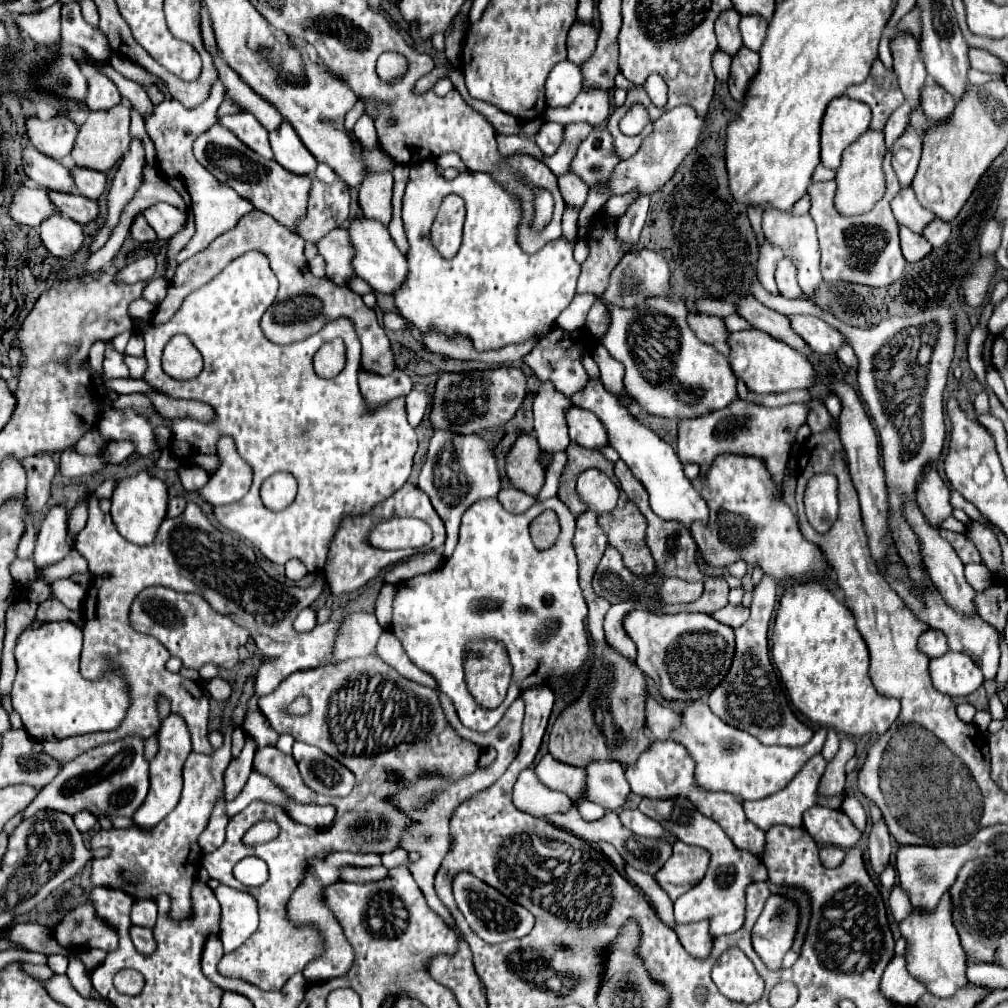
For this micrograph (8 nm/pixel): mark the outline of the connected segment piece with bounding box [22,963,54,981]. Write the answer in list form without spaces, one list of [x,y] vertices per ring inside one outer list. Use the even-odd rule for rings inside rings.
[[[22,963],[24,969],[30,969],[30,975],[34,975],[36,979],[42,979],[42,981],[48,981],[54,977],[54,971],[50,967],[44,967],[44,965],[30,965],[30,963]]]

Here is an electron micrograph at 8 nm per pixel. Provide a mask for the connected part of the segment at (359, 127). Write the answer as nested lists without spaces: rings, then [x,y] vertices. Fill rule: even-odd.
[[[364,113],[364,115],[358,119],[358,123],[354,125],[352,135],[356,137],[356,141],[360,143],[360,147],[362,147],[364,151],[380,149],[378,135],[376,135],[376,129],[374,129],[374,121],[370,121],[370,117],[366,117],[366,113]]]

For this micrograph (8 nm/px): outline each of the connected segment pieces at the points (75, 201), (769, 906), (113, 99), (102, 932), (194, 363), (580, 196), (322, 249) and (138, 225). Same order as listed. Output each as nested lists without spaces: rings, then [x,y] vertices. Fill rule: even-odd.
[[[50,193],[50,199],[54,199],[54,203],[58,205],[58,209],[62,211],[64,217],[70,217],[72,221],[76,221],[80,225],[88,225],[98,219],[100,207],[92,199],[86,199],[82,195],[66,197],[66,193]]]
[[[776,893],[768,897],[764,911],[752,929],[752,947],[768,969],[780,969],[784,955],[790,951],[790,947],[794,943],[794,937],[798,931],[798,921],[800,921],[800,909],[792,899],[786,899],[784,895],[776,895]]]
[[[94,71],[88,77],[88,97],[86,97],[86,105],[92,111],[108,111],[112,107],[118,105],[118,101],[122,101],[116,85],[102,73]]]
[[[94,903],[68,911],[54,937],[62,947],[98,947],[104,951],[118,947],[118,931],[98,917]]]
[[[172,337],[162,353],[162,369],[172,379],[190,381],[202,371],[202,357],[186,337]]]
[[[564,173],[558,177],[558,185],[560,185],[560,193],[566,201],[568,207],[572,209],[582,209],[588,197],[588,187],[582,185],[582,181],[578,181],[578,177],[574,177],[572,173]]]
[[[338,227],[330,231],[316,247],[318,247],[318,253],[326,261],[326,277],[340,287],[348,287],[350,279],[356,277],[352,269],[354,247],[350,243],[348,229]]]
[[[136,217],[134,225],[132,225],[132,229],[130,229],[130,235],[132,235],[132,239],[136,239],[138,243],[152,243],[152,241],[158,239],[158,237],[156,237],[156,231],[146,223],[144,217]]]

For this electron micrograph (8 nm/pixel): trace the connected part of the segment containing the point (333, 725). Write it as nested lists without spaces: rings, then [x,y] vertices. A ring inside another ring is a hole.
[[[368,655],[368,657],[364,657],[364,659],[348,659],[348,661],[342,661],[342,663],[338,663],[338,665],[332,665],[332,667],[318,667],[318,669],[304,669],[304,671],[298,671],[298,673],[292,673],[292,675],[290,675],[288,679],[284,679],[284,681],[282,681],[282,683],[278,685],[278,689],[274,689],[274,691],[272,691],[272,693],[268,693],[268,695],[262,695],[262,697],[258,699],[258,707],[260,707],[260,711],[262,711],[262,713],[266,715],[266,719],[270,721],[270,725],[272,725],[272,727],[274,727],[274,729],[276,729],[278,733],[290,733],[290,735],[294,735],[294,738],[297,741],[307,742],[307,743],[310,743],[310,745],[314,745],[314,747],[320,747],[320,749],[324,749],[324,751],[328,751],[328,753],[330,753],[330,757],[338,757],[338,761],[340,761],[340,763],[344,763],[344,765],[346,765],[346,767],[348,767],[348,769],[350,769],[350,771],[352,771],[352,773],[356,775],[356,787],[354,787],[354,791],[352,791],[352,793],[350,793],[348,797],[320,797],[319,795],[316,795],[314,792],[312,792],[304,784],[302,777],[300,777],[300,771],[298,771],[296,761],[292,759],[292,755],[286,755],[286,753],[282,753],[282,751],[280,751],[280,749],[276,749],[276,747],[264,747],[264,749],[260,749],[260,751],[258,751],[258,753],[254,755],[254,769],[258,769],[260,773],[266,773],[266,776],[270,777],[272,781],[274,781],[274,783],[279,785],[279,787],[282,787],[282,789],[284,789],[284,791],[286,791],[286,793],[288,793],[290,797],[294,797],[296,801],[302,801],[302,803],[312,803],[312,799],[314,799],[314,803],[318,803],[318,805],[334,805],[334,807],[336,807],[336,817],[334,817],[334,821],[332,821],[332,825],[330,825],[328,829],[318,829],[318,831],[310,831],[310,833],[306,833],[306,835],[300,835],[300,837],[296,837],[296,821],[292,821],[292,819],[290,819],[290,817],[286,815],[286,811],[284,811],[282,807],[278,807],[278,805],[270,805],[270,803],[264,803],[264,801],[254,801],[254,803],[250,803],[250,805],[248,805],[248,807],[246,807],[246,809],[244,809],[242,813],[238,813],[238,815],[234,815],[234,817],[230,817],[230,823],[228,823],[228,829],[226,829],[226,843],[222,845],[222,849],[216,849],[214,853],[210,853],[210,855],[206,855],[206,857],[204,857],[204,867],[206,867],[206,871],[208,871],[208,875],[210,875],[210,879],[216,879],[216,881],[220,881],[220,883],[224,883],[224,885],[230,885],[230,887],[236,887],[236,889],[240,889],[240,891],[246,891],[246,893],[250,893],[250,895],[254,895],[254,897],[256,897],[256,901],[258,901],[258,909],[260,909],[260,925],[258,925],[258,929],[254,931],[254,935],[252,935],[252,937],[250,937],[250,939],[248,939],[248,941],[246,941],[246,943],[244,943],[244,945],[242,945],[242,947],[240,947],[238,951],[234,951],[234,953],[230,953],[230,955],[224,955],[224,957],[222,957],[222,961],[220,961],[220,963],[222,963],[222,973],[226,973],[228,977],[242,977],[244,981],[248,981],[248,983],[252,983],[252,985],[256,985],[256,987],[260,987],[260,989],[264,989],[264,991],[278,991],[278,989],[282,989],[282,987],[284,987],[284,984],[286,983],[286,981],[288,981],[288,979],[290,979],[290,977],[292,977],[294,973],[300,973],[300,971],[304,971],[304,967],[306,967],[306,965],[308,965],[310,961],[314,961],[316,957],[320,957],[320,955],[324,953],[324,939],[322,939],[322,935],[320,935],[320,931],[318,931],[316,927],[312,927],[312,925],[298,925],[298,923],[294,923],[294,921],[290,921],[290,919],[288,919],[288,913],[286,913],[286,907],[288,907],[288,901],[290,901],[290,895],[292,895],[292,893],[294,893],[294,891],[298,889],[298,885],[302,883],[302,879],[304,879],[304,875],[306,875],[306,869],[308,869],[308,865],[310,865],[310,861],[312,861],[312,859],[324,859],[324,857],[326,857],[326,855],[330,855],[332,851],[350,851],[350,853],[378,853],[378,855],[382,855],[382,853],[388,853],[388,851],[394,851],[394,849],[398,849],[398,847],[400,847],[400,839],[402,839],[402,831],[404,831],[404,829],[406,829],[406,827],[408,827],[408,825],[412,823],[412,819],[410,819],[408,815],[404,815],[404,813],[402,813],[402,811],[400,811],[398,807],[394,807],[394,803],[390,801],[390,799],[392,799],[392,797],[394,797],[394,795],[398,793],[398,783],[390,783],[390,777],[386,777],[386,773],[394,773],[394,769],[398,769],[398,773],[404,773],[404,777],[406,777],[406,779],[408,779],[410,783],[416,783],[416,781],[420,779],[420,775],[424,777],[424,773],[442,773],[442,775],[446,775],[446,777],[450,777],[452,781],[458,781],[458,779],[462,779],[462,777],[466,777],[466,775],[470,775],[470,773],[474,773],[474,771],[476,771],[476,767],[478,767],[478,757],[480,757],[480,753],[482,753],[482,751],[480,751],[480,747],[478,747],[478,745],[474,745],[474,743],[470,743],[470,741],[466,741],[466,739],[462,739],[462,737],[460,737],[460,735],[458,735],[458,733],[454,731],[454,729],[452,729],[452,725],[450,725],[450,723],[446,721],[446,715],[444,715],[444,709],[442,709],[442,705],[440,705],[440,701],[438,701],[438,693],[436,693],[434,689],[430,689],[430,687],[424,687],[424,685],[420,685],[420,683],[414,683],[414,681],[410,681],[410,679],[404,679],[404,677],[402,677],[402,675],[400,675],[400,673],[398,673],[396,669],[392,669],[390,665],[386,665],[386,663],[384,663],[384,661],[382,661],[382,659],[378,657],[378,655]],[[386,681],[392,681],[392,687],[398,687],[398,691],[400,691],[400,701],[404,701],[404,703],[406,703],[406,705],[402,705],[402,709],[398,709],[398,707],[394,707],[394,703],[392,703],[390,699],[386,701],[386,705],[382,705],[384,709],[378,709],[378,707],[374,707],[374,705],[378,703],[378,699],[380,699],[380,697],[378,697],[378,689],[376,689],[376,687],[380,687],[380,685],[384,685]],[[298,695],[306,695],[306,697],[310,699],[310,705],[312,705],[312,711],[310,711],[310,713],[308,713],[306,717],[298,717],[298,719],[294,719],[292,715],[284,715],[284,705],[288,705],[288,703],[292,703],[292,699],[294,699],[294,697],[298,697]],[[386,725],[390,725],[390,735],[388,735],[388,737],[384,739],[384,743],[380,745],[380,743],[376,743],[376,741],[378,741],[378,737],[382,737],[382,729],[386,729]],[[262,819],[272,819],[272,821],[276,821],[276,823],[280,825],[280,835],[278,835],[278,837],[276,837],[274,841],[270,841],[270,843],[264,843],[264,845],[256,845],[256,847],[246,847],[246,845],[242,843],[242,835],[246,833],[246,829],[250,829],[250,827],[252,827],[254,823],[258,823],[258,821],[262,821]],[[376,819],[382,819],[382,825],[364,825],[364,827],[360,827],[360,829],[354,829],[354,825],[356,825],[356,823],[360,823],[360,821],[368,821],[368,823],[372,823],[372,821],[376,821]],[[248,855],[254,855],[254,857],[258,857],[258,859],[262,859],[262,861],[264,861],[264,863],[268,865],[268,871],[270,871],[270,877],[268,877],[268,881],[266,881],[264,885],[260,885],[260,887],[246,887],[246,885],[240,885],[240,881],[236,881],[236,879],[234,879],[234,875],[232,875],[232,869],[234,869],[234,865],[236,865],[236,863],[238,863],[240,859],[244,859],[244,857],[248,857]]]

